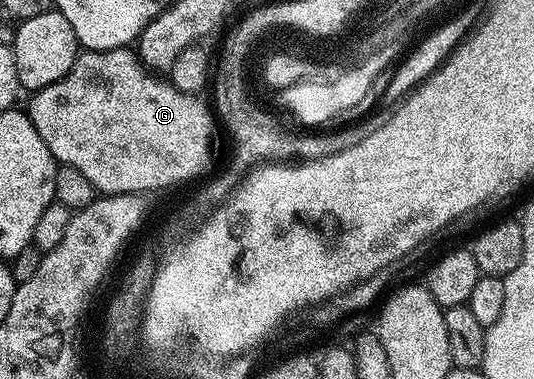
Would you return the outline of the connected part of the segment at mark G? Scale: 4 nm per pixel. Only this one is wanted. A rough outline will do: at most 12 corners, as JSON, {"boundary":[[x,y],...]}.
{"boundary":[[133,49],[82,50],[30,119],[99,195],[190,182],[216,118]]}

